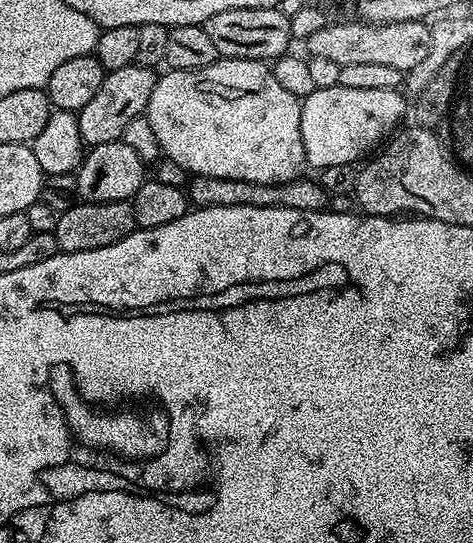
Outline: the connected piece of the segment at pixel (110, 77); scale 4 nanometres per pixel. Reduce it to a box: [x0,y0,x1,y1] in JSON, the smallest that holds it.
[77,63,158,147]

